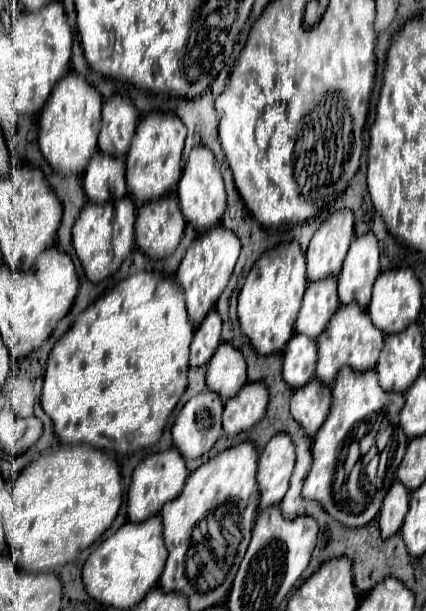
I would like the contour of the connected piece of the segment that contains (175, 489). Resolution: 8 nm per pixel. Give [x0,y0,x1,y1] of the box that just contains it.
[127,447,189,523]

